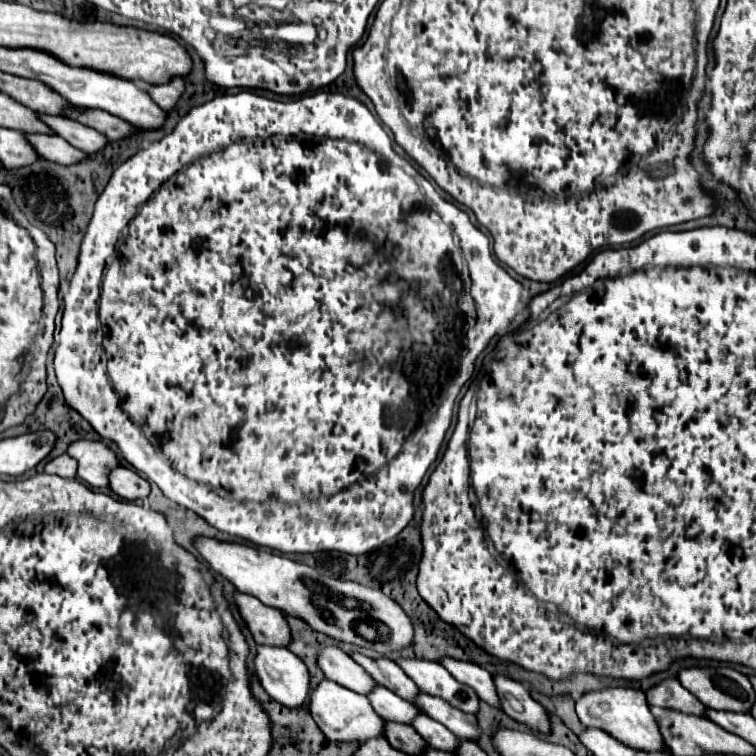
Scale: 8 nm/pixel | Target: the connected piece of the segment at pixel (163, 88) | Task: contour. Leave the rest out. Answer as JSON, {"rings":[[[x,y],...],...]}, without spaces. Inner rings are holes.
{"rings":[[[176,77],[166,85],[152,85],[148,89],[148,93],[152,95],[152,99],[164,109],[164,111],[172,111],[174,105],[178,103],[180,95],[184,93],[184,79]]]}

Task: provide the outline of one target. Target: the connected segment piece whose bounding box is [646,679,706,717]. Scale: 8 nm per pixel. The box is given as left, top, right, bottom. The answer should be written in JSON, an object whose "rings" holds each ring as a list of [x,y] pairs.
{"rings":[[[664,679],[658,687],[646,693],[646,701],[648,705],[654,705],[654,707],[706,717],[706,707],[690,691],[686,691],[678,679]]]}

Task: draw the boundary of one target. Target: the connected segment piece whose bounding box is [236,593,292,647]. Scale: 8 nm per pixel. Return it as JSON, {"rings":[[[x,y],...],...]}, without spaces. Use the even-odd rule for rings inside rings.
{"rings":[[[236,593],[236,603],[240,615],[248,623],[258,645],[278,645],[278,647],[290,645],[292,633],[282,611],[268,607],[258,599],[254,599],[252,595],[244,593]]]}

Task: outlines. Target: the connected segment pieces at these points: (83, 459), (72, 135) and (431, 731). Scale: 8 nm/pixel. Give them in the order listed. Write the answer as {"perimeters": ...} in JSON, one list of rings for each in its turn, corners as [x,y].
{"perimeters":[[[[74,441],[68,455],[78,461],[78,479],[92,487],[108,487],[108,475],[120,465],[116,453],[102,441]]],[[[40,115],[42,121],[46,125],[50,125],[60,137],[64,137],[70,145],[78,147],[80,151],[92,155],[92,153],[98,153],[102,151],[106,145],[108,145],[108,139],[98,133],[96,129],[92,127],[86,127],[74,119],[68,119],[68,117],[50,117],[50,115]]],[[[420,713],[412,727],[416,727],[416,731],[428,741],[430,747],[438,749],[438,751],[446,751],[446,753],[456,753],[460,747],[460,739],[450,733],[442,723],[430,719],[426,713]]]]}

